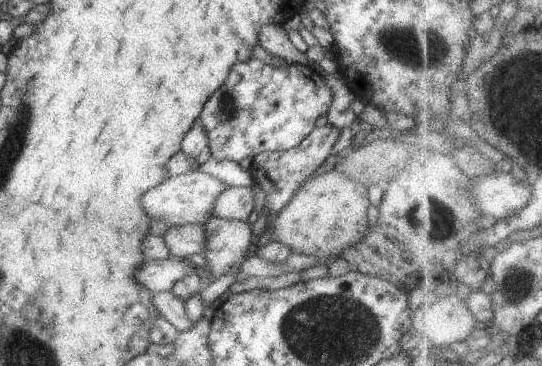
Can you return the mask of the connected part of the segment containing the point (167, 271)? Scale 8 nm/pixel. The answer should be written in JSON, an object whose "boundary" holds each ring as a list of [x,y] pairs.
{"boundary":[[[174,256],[166,260],[145,260],[142,265],[134,267],[134,279],[152,294],[171,291],[176,281],[196,269],[194,266],[190,259]]]}

